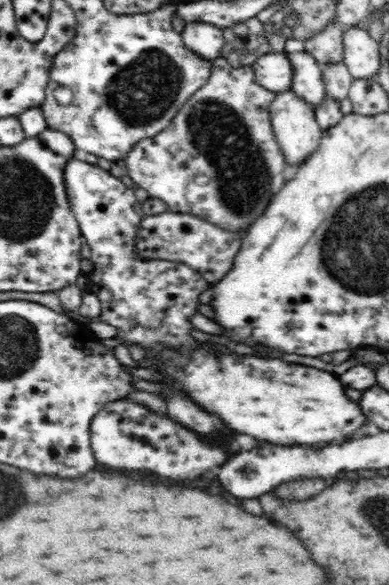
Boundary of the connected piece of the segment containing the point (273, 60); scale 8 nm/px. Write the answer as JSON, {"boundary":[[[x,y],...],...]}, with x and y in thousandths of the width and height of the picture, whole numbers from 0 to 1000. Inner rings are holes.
{"boundary":[[[699,87],[676,92],[650,108],[656,140],[699,157],[748,154],[753,138],[753,109],[743,106],[738,92]]]}

